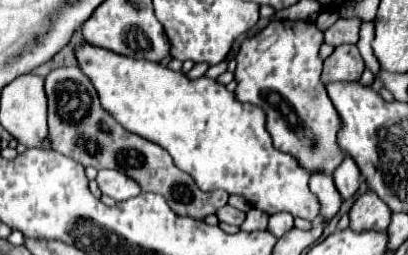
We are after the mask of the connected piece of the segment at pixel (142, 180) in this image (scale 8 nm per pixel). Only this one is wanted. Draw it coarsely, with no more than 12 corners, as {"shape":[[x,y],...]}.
{"shape":[[79,67],[45,77],[49,139],[85,167],[123,171],[179,217],[227,203],[165,149],[123,129]]}

